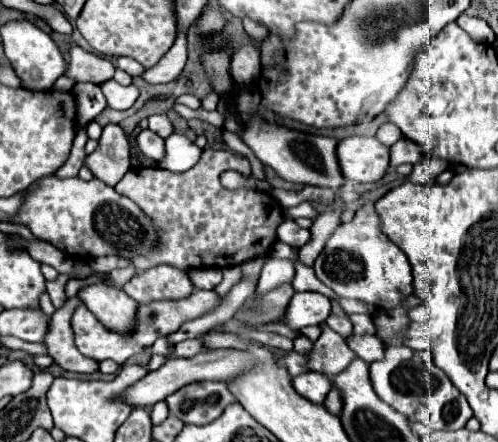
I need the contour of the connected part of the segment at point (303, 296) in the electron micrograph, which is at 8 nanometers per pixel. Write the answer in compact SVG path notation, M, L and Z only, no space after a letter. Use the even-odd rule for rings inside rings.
M297 292L289 302L283 324L287 324L293 330L301 330L313 324L323 324L331 314L331 308L333 308L331 300L323 294Z

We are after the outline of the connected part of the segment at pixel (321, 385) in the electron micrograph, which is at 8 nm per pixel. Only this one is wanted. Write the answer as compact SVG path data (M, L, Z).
M303 372L301 376L293 378L293 388L313 404L323 404L331 390L331 380L319 372Z

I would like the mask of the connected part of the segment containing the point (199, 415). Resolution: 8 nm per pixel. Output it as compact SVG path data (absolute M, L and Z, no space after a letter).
M193 382L165 398L169 414L185 424L209 424L219 418L235 396L225 382Z

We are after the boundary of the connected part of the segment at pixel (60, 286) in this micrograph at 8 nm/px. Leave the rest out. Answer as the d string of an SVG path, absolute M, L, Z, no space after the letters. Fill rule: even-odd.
M59 274L53 282L47 282L47 292L51 296L51 302L55 304L55 308L61 308L65 304L65 282L69 280L69 276Z

